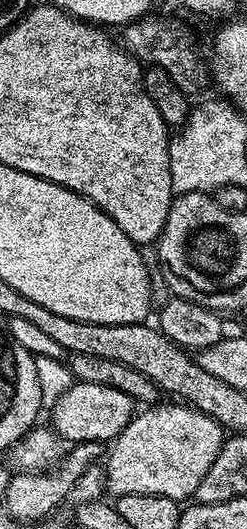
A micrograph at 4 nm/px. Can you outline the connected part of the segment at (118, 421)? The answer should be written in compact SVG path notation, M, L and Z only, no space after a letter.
M75 381L52 406L54 413L52 428L66 443L79 441L110 443L115 437L120 436L124 427L128 427L135 412L136 402L128 395L124 395L124 391L116 391L116 387L108 387L100 383Z

